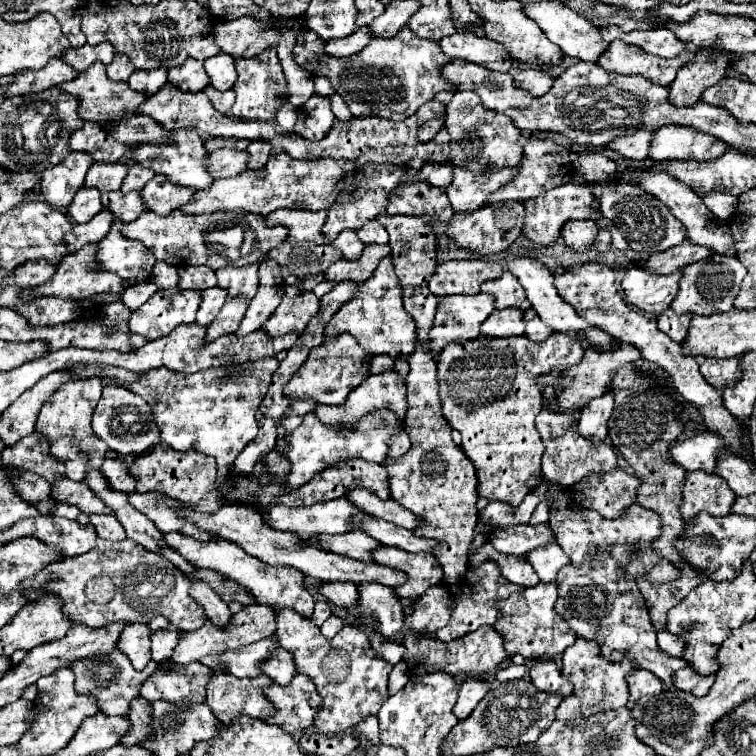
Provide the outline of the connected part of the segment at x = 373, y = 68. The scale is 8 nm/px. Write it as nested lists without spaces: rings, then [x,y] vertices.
[[[401,28],[395,40],[371,40],[367,48],[351,58],[333,58],[323,52],[323,38],[315,32],[303,32],[293,48],[293,58],[311,76],[327,76],[335,92],[347,102],[355,118],[379,116],[387,120],[405,120],[417,112],[417,108],[441,90],[457,90],[455,84],[441,76],[445,64],[453,58],[443,54],[439,42],[423,40],[409,28]]]

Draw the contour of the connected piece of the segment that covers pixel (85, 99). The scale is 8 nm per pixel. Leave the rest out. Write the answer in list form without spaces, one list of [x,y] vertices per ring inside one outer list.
[[[91,64],[91,68],[87,68],[85,72],[81,72],[75,80],[63,82],[57,86],[61,92],[71,94],[79,100],[79,118],[87,120],[87,122],[99,122],[99,120],[123,120],[127,116],[137,114],[137,106],[147,98],[147,96],[139,96],[139,92],[131,92],[129,84],[115,84],[113,80],[107,78],[105,74],[105,66],[103,64]]]

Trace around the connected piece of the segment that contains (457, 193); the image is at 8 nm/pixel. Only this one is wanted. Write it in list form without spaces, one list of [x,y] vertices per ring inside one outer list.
[[[453,168],[455,180],[445,190],[455,212],[475,212],[483,206],[483,200],[499,190],[503,184],[511,182],[515,176],[515,168],[503,168],[499,172],[483,172],[483,176],[475,176],[463,168]]]

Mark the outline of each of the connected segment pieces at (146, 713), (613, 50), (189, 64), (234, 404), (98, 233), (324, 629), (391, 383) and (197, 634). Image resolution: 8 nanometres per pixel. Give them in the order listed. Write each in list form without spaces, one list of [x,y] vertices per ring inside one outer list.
[[[135,696],[131,700],[131,704],[129,704],[129,714],[127,714],[131,730],[121,736],[121,742],[127,744],[127,746],[137,746],[137,744],[143,742],[143,738],[151,736],[149,718],[151,718],[151,706],[149,706],[149,702],[143,700],[141,696]]]
[[[619,40],[611,42],[609,50],[599,58],[599,66],[607,70],[615,70],[619,74],[641,74],[653,84],[669,86],[675,80],[675,74],[681,66],[691,64],[695,60],[695,52],[681,52],[677,58],[667,60],[661,56],[651,56],[641,48],[627,46]]]
[[[187,60],[183,66],[169,70],[169,84],[181,92],[201,92],[209,86],[209,76],[199,60]]]
[[[267,358],[239,366],[209,368],[195,376],[175,376],[167,368],[155,368],[155,372],[143,374],[143,380],[135,384],[133,392],[151,404],[163,442],[175,450],[211,454],[219,466],[219,480],[225,480],[231,474],[233,460],[257,436],[255,412],[269,390],[277,366],[277,358]]]
[[[103,210],[87,224],[73,224],[71,234],[67,232],[67,236],[63,238],[67,244],[67,254],[75,254],[85,244],[97,244],[101,238],[107,236],[109,228],[111,228],[111,214]]]
[[[329,616],[329,618],[325,620],[325,624],[321,626],[321,634],[323,634],[327,640],[331,640],[341,628],[343,628],[343,620],[337,618],[337,616]]]
[[[383,372],[383,374],[377,374],[377,376],[369,376],[367,380],[363,380],[363,384],[359,384],[359,388],[353,388],[351,390],[351,396],[347,396],[345,404],[341,406],[327,406],[327,404],[315,404],[313,408],[313,414],[327,426],[331,428],[347,428],[351,430],[363,416],[371,414],[373,410],[393,410],[395,416],[397,416],[397,422],[401,424],[405,418],[407,412],[407,400],[405,400],[405,394],[407,394],[407,388],[405,388],[405,382],[403,378],[397,374],[397,372]]]
[[[251,604],[251,606],[245,606],[243,610],[239,610],[237,614],[233,614],[231,622],[225,628],[217,628],[211,620],[207,620],[201,628],[197,628],[193,632],[181,632],[181,640],[177,642],[171,660],[175,660],[177,664],[187,664],[187,662],[199,660],[211,652],[223,652],[223,648],[239,648],[245,644],[259,642],[267,636],[273,636],[273,632],[275,632],[273,608],[265,606],[265,604]]]

